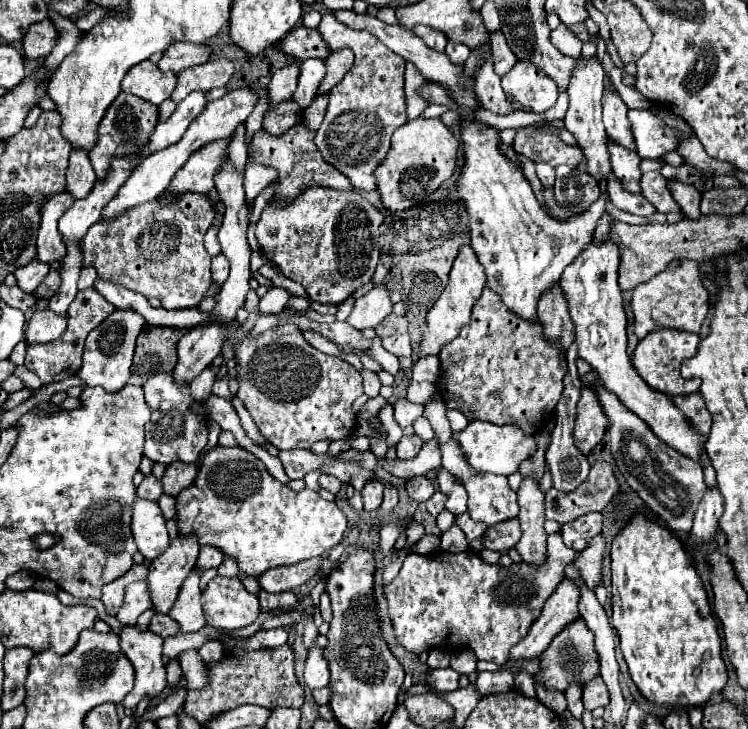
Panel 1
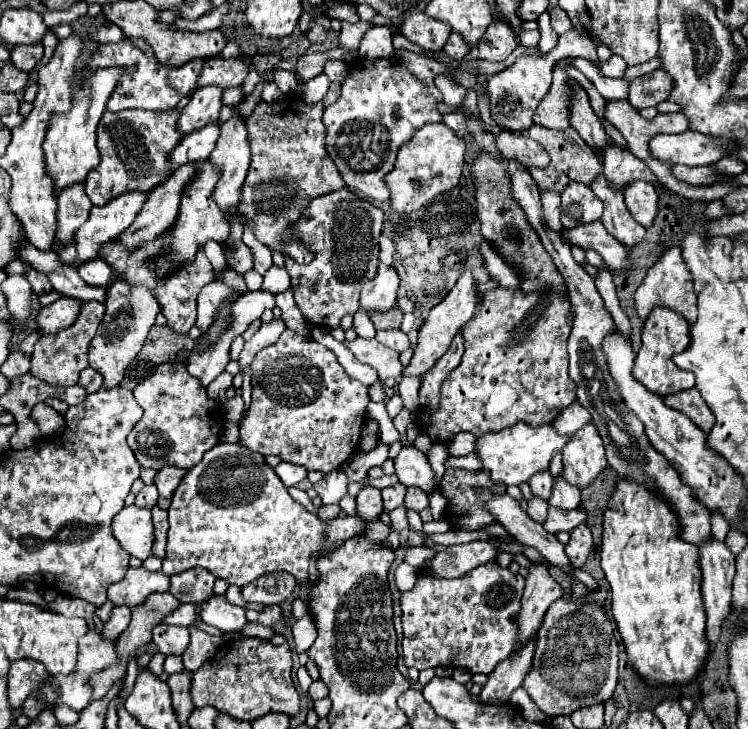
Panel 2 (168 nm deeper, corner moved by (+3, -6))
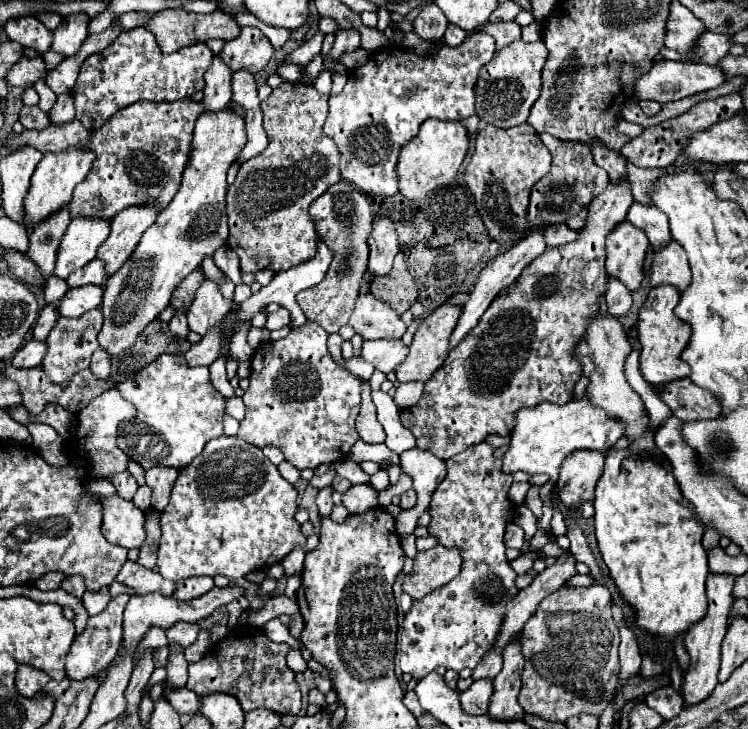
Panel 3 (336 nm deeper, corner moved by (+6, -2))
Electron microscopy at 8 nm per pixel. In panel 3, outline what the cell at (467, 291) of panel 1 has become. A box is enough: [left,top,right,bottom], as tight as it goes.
[395,304,461,382]

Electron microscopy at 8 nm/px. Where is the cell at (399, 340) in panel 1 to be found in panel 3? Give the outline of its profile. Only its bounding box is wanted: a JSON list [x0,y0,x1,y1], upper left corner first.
[349,294,407,340]

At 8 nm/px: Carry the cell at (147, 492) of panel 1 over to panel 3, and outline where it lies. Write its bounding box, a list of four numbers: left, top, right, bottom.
[133,486,151,512]

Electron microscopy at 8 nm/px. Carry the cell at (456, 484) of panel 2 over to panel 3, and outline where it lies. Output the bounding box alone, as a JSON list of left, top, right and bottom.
[399,442,517,680]

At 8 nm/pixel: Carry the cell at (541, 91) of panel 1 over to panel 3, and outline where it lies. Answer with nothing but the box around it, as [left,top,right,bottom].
[475,40,547,128]

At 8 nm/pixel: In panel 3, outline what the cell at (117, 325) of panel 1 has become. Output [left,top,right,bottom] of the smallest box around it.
[99,104,245,354]

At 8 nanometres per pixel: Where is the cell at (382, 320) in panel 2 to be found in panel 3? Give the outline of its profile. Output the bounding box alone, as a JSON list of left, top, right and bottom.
[369,252,419,314]

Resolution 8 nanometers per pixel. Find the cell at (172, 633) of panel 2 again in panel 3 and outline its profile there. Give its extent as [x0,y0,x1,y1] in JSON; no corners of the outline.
[167,622,199,648]

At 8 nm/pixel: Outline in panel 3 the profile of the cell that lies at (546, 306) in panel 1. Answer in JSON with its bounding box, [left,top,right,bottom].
[465,124,551,246]

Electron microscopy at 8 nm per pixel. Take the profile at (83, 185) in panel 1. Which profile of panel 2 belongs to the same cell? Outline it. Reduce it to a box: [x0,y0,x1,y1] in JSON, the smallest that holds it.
[56,182,92,246]

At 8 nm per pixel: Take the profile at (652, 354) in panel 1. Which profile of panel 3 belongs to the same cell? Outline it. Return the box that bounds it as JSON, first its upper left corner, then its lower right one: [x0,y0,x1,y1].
[637,284,689,386]

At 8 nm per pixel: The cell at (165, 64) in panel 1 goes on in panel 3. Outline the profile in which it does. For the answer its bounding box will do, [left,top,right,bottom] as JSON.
[145,8,241,54]

